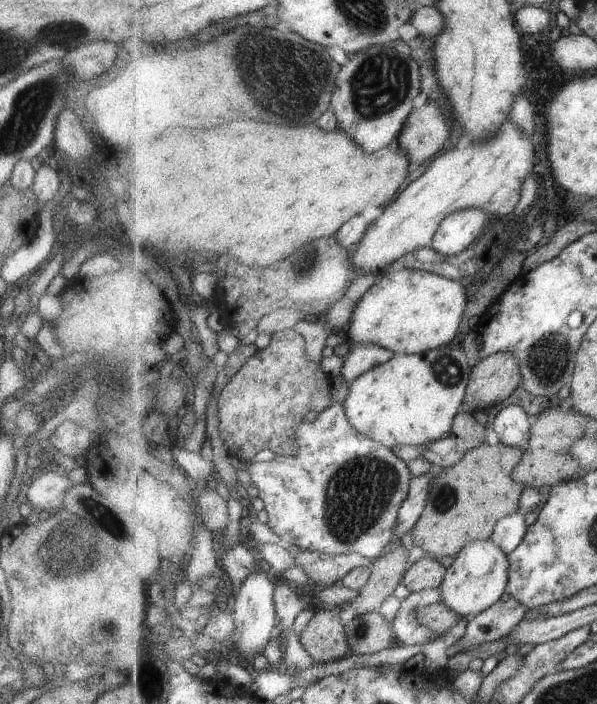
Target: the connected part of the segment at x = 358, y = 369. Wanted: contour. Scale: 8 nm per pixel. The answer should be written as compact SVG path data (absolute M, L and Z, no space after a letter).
M350 343L350 353L347 354L341 374L350 385L354 380L364 375L377 365L388 363L396 356L392 350L376 344Z

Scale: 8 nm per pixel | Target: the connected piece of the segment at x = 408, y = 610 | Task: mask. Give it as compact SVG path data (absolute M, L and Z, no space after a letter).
M426 588L421 592L410 592L404 600L395 602L397 614L393 626L397 644L421 645L440 636L423 625L416 614L417 609L438 602L443 602L443 600L441 593L436 588Z

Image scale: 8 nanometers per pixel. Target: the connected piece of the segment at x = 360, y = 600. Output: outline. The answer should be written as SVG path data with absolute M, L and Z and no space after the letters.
M398 543L377 558L372 566L372 575L367 586L364 586L352 606L357 616L378 610L392 599L395 588L401 584L411 564L407 560L409 550Z

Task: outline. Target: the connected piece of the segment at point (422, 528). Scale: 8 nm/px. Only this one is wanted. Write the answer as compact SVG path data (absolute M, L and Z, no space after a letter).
M500 442L497 445L483 443L463 455L455 466L442 469L431 484L425 510L412 530L413 543L421 546L432 558L456 557L470 542L479 539L493 539L494 528L503 517L520 510L520 500L527 486L513 478L516 466L523 460L525 449L512 447Z

